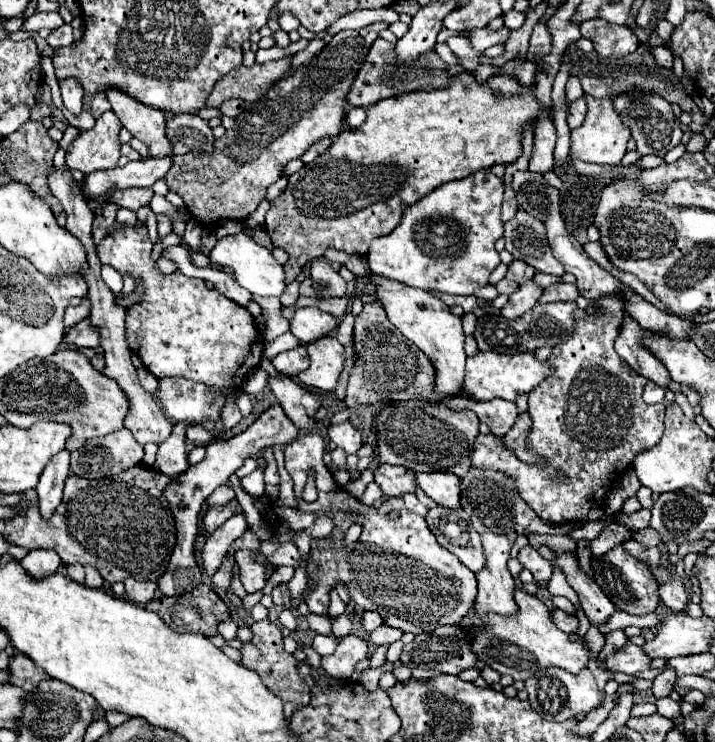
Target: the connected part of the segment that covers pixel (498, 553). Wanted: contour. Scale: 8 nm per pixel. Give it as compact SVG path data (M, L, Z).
M473 466L461 478L461 508L467 510L467 514L471 516L471 524L479 532L479 536L483 540L483 548L485 548L485 568L475 574L475 578L479 582L479 594L475 600L475 610L481 618L487 612L511 616L511 614L517 614L517 610L519 610L515 606L515 600L513 600L515 582L513 582L511 572L507 570L509 552L511 552L511 546L513 546L517 536L527 534L527 532L563 536L575 528L581 528L593 520L599 520L605 514L601 510L593 510L593 512L589 512L589 518L585 522L559 524L559 526L547 524L547 522L539 520L537 514L525 504L525 500L519 496L519 492L515 488L515 482L509 476L505 476L503 472L483 470L483 468L473 468Z

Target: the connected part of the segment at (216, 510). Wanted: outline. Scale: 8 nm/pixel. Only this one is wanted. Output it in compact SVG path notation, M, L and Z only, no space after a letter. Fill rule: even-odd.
M231 500L225 506L209 506L205 516L201 518L201 524L203 524L201 534L205 538L209 538L225 520L229 520L235 514L243 514L243 510L239 510L239 502L237 500Z

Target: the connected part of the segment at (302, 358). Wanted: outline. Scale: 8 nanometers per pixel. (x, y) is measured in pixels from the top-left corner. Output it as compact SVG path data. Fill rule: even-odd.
M297 346L293 350L281 352L271 362L273 362L277 372L281 372L285 376L291 376L291 378L299 376L305 368L309 368L309 356L305 352L305 346Z

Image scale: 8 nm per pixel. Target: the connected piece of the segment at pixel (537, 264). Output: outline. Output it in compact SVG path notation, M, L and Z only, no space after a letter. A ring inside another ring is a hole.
M517 208L517 214L505 222L505 242L507 250L517 258L533 266L537 272L547 272L563 276L565 268L559 260L553 258L553 252L547 244L545 224L535 216L529 216L523 208Z

